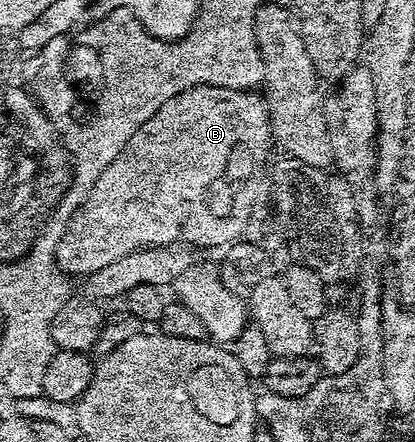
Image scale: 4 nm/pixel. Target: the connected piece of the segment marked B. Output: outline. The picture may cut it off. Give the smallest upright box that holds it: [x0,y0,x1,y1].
[55,82,274,278]

